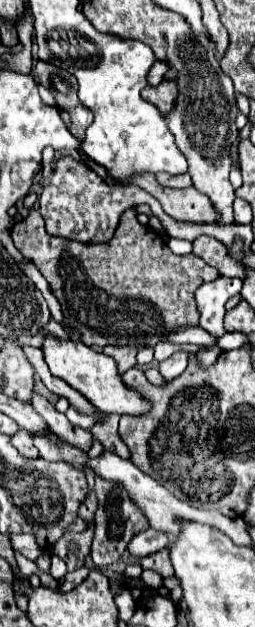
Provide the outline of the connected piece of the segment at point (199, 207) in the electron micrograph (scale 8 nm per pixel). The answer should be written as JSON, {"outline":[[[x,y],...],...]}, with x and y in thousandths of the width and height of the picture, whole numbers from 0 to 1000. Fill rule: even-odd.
{"outline":[[[600,279],[529,282],[522,292],[584,305],[600,314],[616,314],[647,340],[686,352],[718,352],[718,356],[851,356],[859,352],[859,337],[820,321],[820,314],[804,314],[757,298],[647,301],[608,289]]]}

